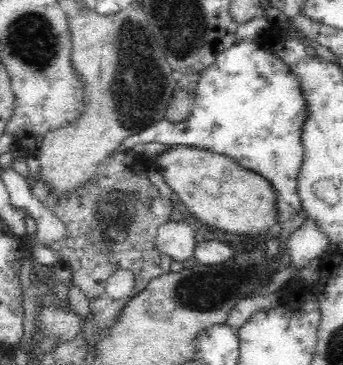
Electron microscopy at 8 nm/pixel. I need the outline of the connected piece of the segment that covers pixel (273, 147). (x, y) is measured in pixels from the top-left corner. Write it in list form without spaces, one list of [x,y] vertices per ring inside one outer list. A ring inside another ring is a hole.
[[[240,41],[234,43],[232,46],[226,47],[226,50],[223,50],[221,53],[217,54],[214,64],[205,68],[201,73],[199,73],[199,79],[195,88],[195,101],[193,107],[191,108],[190,116],[182,122],[170,122],[164,117],[160,122],[156,122],[152,126],[148,126],[146,130],[140,132],[140,134],[135,134],[134,137],[128,137],[126,140],[123,140],[119,148],[119,152],[132,148],[134,144],[142,142],[158,142],[158,144],[166,145],[192,145],[196,149],[206,149],[210,152],[214,152],[230,159],[234,160],[241,168],[250,170],[259,176],[262,176],[267,182],[270,182],[271,188],[277,196],[276,210],[279,214],[285,215],[290,213],[291,216],[296,216],[300,214],[301,210],[301,201],[300,196],[298,195],[298,176],[300,170],[302,170],[304,151],[301,143],[301,133],[302,133],[302,124],[304,124],[304,118],[306,118],[306,104],[305,98],[302,96],[301,86],[298,83],[298,78],[294,77],[294,74],[290,73],[288,70],[288,65],[282,61],[282,58],[278,58],[276,51],[272,47],[265,47],[262,45],[261,41]]]

